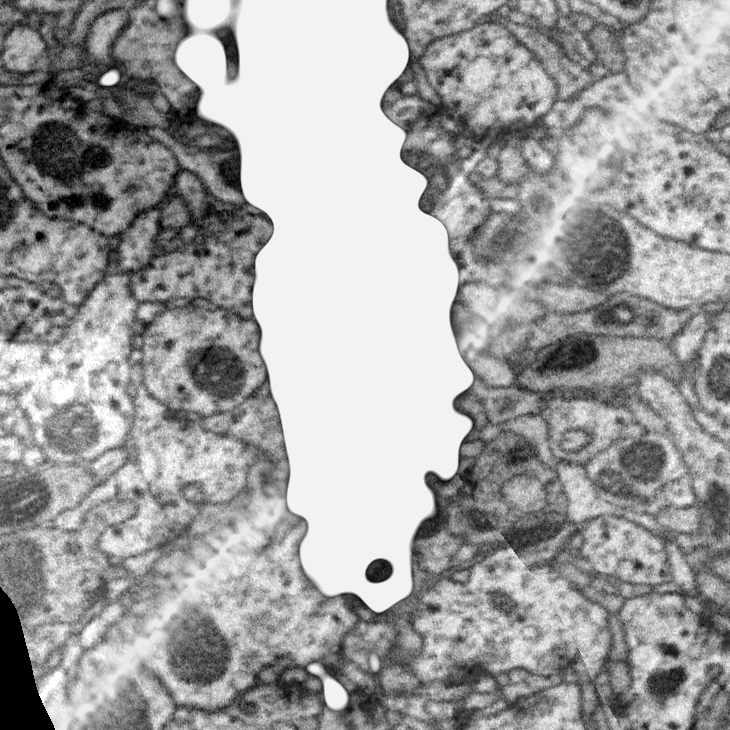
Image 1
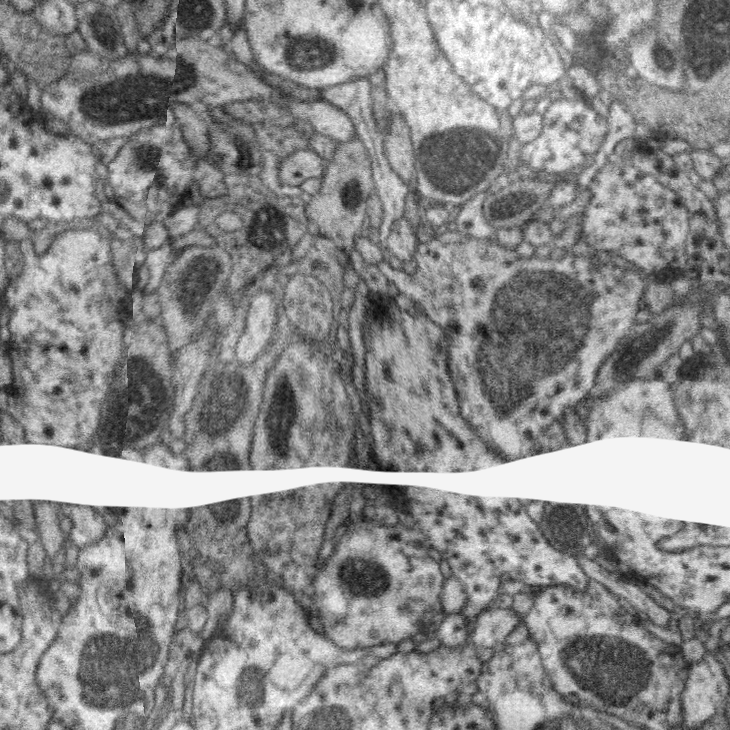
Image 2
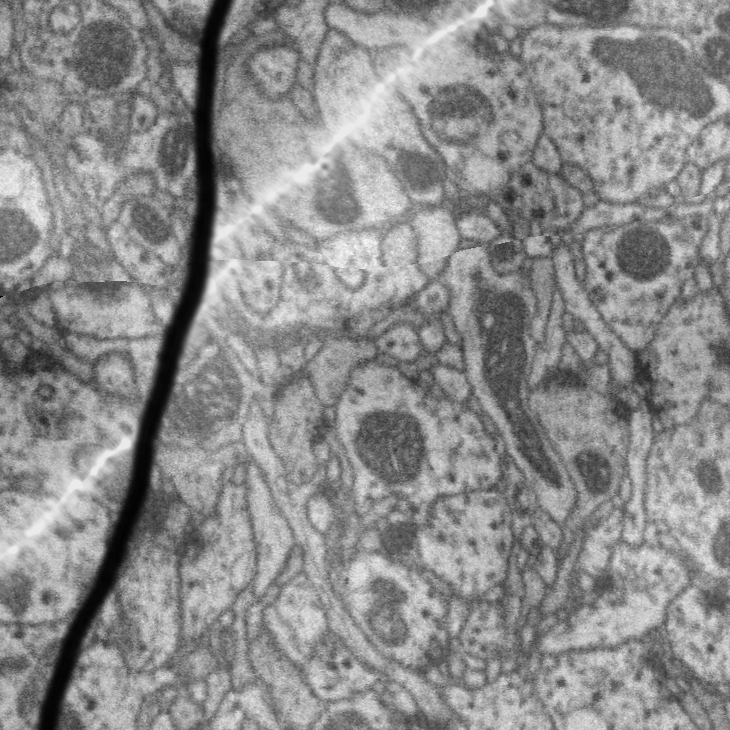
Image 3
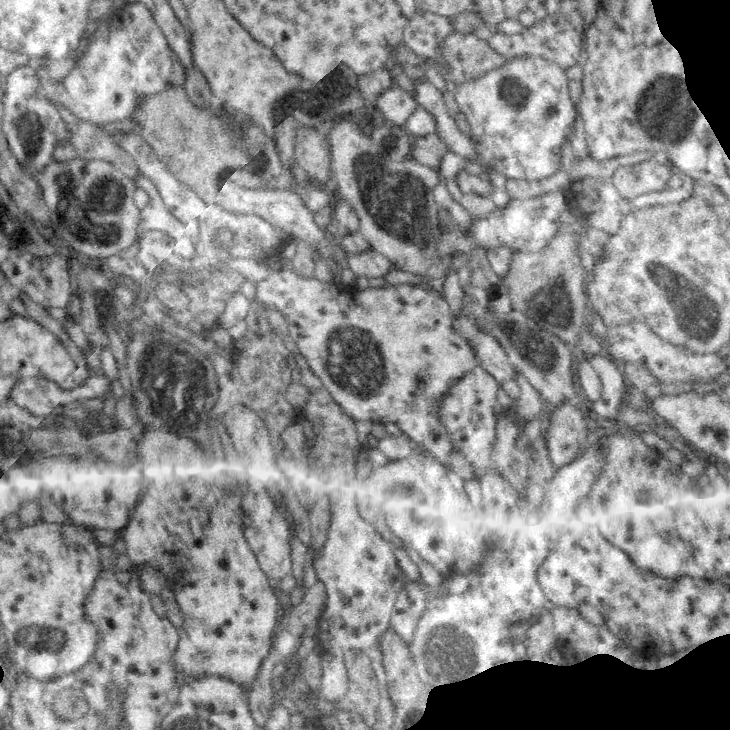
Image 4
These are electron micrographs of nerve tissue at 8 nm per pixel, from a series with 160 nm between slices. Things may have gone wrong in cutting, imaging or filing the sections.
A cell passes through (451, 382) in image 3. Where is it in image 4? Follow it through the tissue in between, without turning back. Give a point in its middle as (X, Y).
(367, 261)

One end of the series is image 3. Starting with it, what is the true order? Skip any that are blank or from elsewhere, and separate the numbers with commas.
3, 4, 1, 2

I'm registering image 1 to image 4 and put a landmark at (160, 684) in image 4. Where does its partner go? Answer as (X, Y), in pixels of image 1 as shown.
(196, 704)

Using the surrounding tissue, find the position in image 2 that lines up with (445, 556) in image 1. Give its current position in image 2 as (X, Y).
(155, 316)

